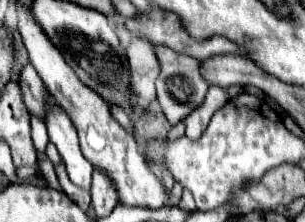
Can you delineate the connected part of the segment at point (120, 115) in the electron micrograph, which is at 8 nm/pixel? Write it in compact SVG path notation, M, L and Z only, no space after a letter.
M110 105L111 113L113 113L113 117L118 121L118 123L124 128L130 128L132 125L132 121L129 117L129 112L122 107L117 107L116 105Z

